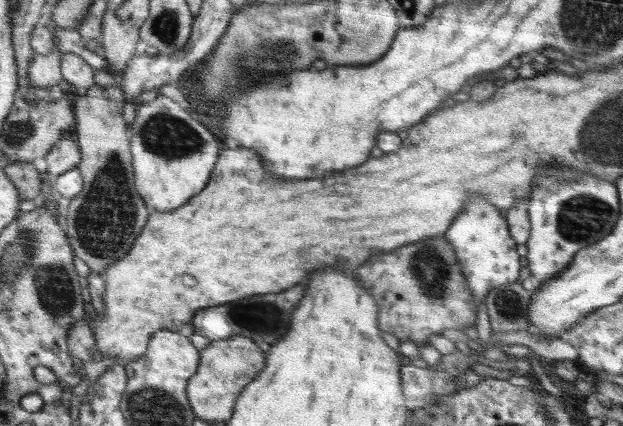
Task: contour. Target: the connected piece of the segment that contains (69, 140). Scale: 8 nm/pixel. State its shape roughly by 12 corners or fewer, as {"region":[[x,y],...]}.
{"region":[[74,136],[60,139],[45,156],[49,178],[81,161]]}

